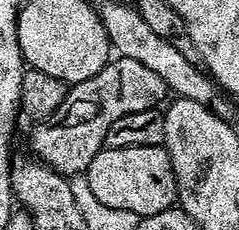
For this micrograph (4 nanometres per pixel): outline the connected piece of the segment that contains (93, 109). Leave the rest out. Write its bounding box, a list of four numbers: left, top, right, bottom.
[30,56,168,178]

